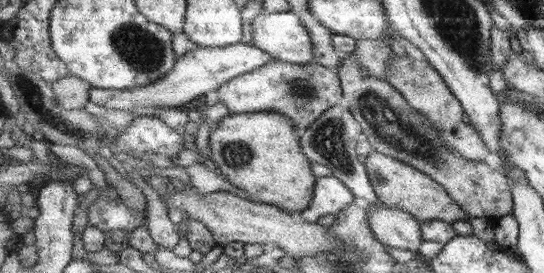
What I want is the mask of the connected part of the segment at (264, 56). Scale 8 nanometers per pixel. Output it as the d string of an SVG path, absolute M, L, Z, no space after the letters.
M238 43L237 45L227 45L225 47L199 47L178 57L176 65L171 72L161 81L144 85L143 88L133 88L130 90L101 89L94 87L90 91L90 101L97 105L102 105L107 109L118 109L119 111L134 112L136 107L145 105L156 105L160 108L174 107L178 108L201 95L205 95L211 89L218 90L222 85L232 79L251 73L254 69L262 68L265 64L274 60L271 53L267 53L256 46Z

